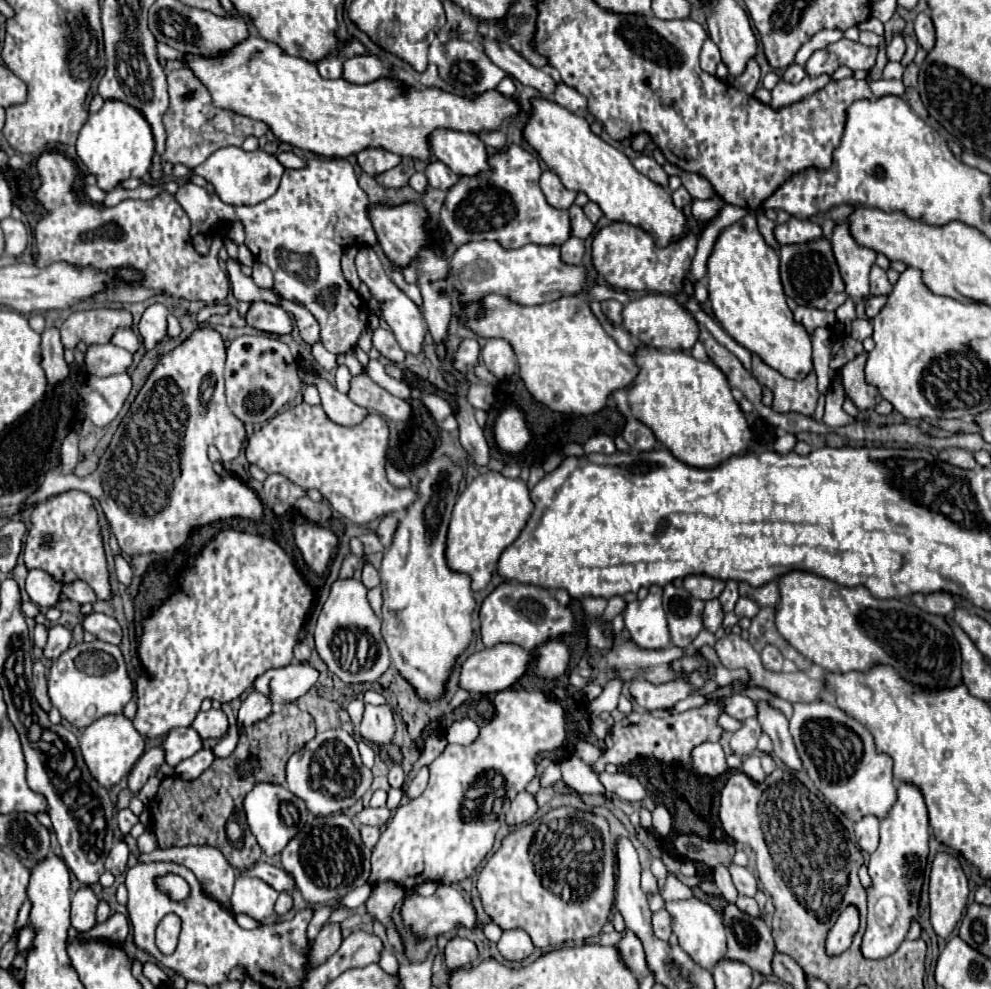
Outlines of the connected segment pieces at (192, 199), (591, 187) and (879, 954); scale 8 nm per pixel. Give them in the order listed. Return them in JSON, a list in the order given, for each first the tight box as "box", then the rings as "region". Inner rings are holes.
[{"box":[177,157,375,355],"region":[[[315,157],[315,159],[307,159],[307,165],[303,169],[287,169],[277,193],[257,205],[241,205],[241,207],[227,205],[217,195],[209,195],[203,187],[197,187],[193,183],[189,183],[187,187],[181,187],[177,195],[179,195],[181,207],[187,211],[191,219],[191,235],[197,235],[197,233],[213,235],[211,231],[207,233],[207,225],[219,225],[219,221],[243,223],[245,245],[249,247],[249,251],[255,255],[257,261],[265,263],[273,271],[275,291],[283,299],[295,301],[313,313],[313,317],[319,321],[321,343],[325,345],[327,351],[335,355],[343,355],[357,345],[359,335],[367,325],[369,309],[365,301],[357,295],[357,291],[351,289],[351,285],[345,281],[339,259],[345,247],[359,243],[359,235],[373,235],[375,231],[367,217],[369,199],[365,191],[359,187],[355,171],[347,159]]]},{"box":[523,97,685,247],"region":[[[543,97],[531,99],[531,115],[523,127],[523,139],[539,153],[543,163],[559,175],[563,185],[573,191],[583,191],[597,203],[611,221],[625,221],[647,229],[659,247],[677,239],[685,227],[685,215],[671,201],[671,195],[645,175],[641,175],[631,159],[597,137],[585,117],[571,113],[559,103]]]},{"box":[861,785,929,959],"region":[[[899,785],[899,799],[881,821],[881,841],[869,859],[871,887],[867,887],[867,927],[861,941],[861,955],[867,959],[883,959],[897,951],[897,947],[907,937],[911,921],[919,915],[919,899],[923,889],[923,877],[929,855],[929,821],[923,795],[913,785]],[[907,857],[915,857],[921,871],[921,879],[907,877]],[[917,893],[917,903],[913,901]]]}]

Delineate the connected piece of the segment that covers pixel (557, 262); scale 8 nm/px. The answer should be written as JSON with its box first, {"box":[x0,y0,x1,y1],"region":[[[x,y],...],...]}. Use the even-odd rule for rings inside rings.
{"box":[449,241,587,305],"region":[[[477,241],[477,243],[461,245],[453,253],[449,265],[451,265],[451,275],[453,275],[451,277],[453,287],[459,291],[461,303],[481,299],[483,295],[489,295],[489,293],[501,293],[521,305],[541,305],[541,303],[557,301],[563,295],[581,293],[585,289],[585,279],[587,279],[587,269],[583,265],[567,265],[561,261],[561,253],[557,245],[525,245],[521,249],[505,249],[497,241]]]}

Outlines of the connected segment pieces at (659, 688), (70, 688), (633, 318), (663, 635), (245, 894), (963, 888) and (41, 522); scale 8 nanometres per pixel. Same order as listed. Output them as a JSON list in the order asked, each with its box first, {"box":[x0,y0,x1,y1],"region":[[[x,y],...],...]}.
[{"box":[629,679,695,711],"region":[[[635,679],[629,685],[629,693],[633,697],[633,701],[641,707],[645,707],[647,711],[653,709],[669,709],[673,707],[677,701],[685,699],[687,695],[691,695],[695,691],[695,687],[691,687],[689,683],[677,679],[677,681],[669,681],[663,685],[653,685],[645,679]]]},{"box":[49,641,135,729],"region":[[[105,641],[81,643],[67,649],[49,669],[49,697],[61,717],[73,727],[85,729],[105,713],[123,713],[125,703],[133,699],[135,683],[129,677],[127,663],[117,645]]]},{"box":[623,293,699,351],"region":[[[663,293],[645,295],[641,299],[633,299],[631,303],[627,303],[623,307],[623,327],[639,343],[657,347],[657,349],[671,349],[671,351],[675,351],[675,349],[687,351],[695,345],[695,341],[699,337],[695,317],[683,305],[679,305],[673,295],[663,295]]]},{"box":[623,585,671,649],"region":[[[653,585],[649,587],[649,595],[643,601],[631,601],[623,611],[625,627],[631,639],[643,649],[665,649],[671,645],[661,595],[663,589]]]},{"box":[231,875,277,922],"region":[[[239,875],[235,879],[235,889],[231,897],[231,907],[235,913],[245,913],[259,922],[263,922],[273,913],[277,901],[277,891],[257,877]]]},{"box":[929,853,967,939],"region":[[[937,853],[929,877],[931,923],[939,937],[947,939],[957,927],[967,905],[967,877],[955,857]]]},{"box":[23,491,113,601],"region":[[[65,491],[33,507],[23,561],[29,571],[43,569],[63,585],[77,579],[85,581],[101,601],[111,601],[113,597],[97,511],[93,507],[93,499],[83,491]]]}]

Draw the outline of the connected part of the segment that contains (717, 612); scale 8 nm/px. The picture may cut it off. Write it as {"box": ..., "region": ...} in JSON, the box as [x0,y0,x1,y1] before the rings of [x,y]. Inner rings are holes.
{"box":[703,599,723,633],"region":[[[711,599],[705,603],[705,611],[703,611],[703,623],[705,623],[705,629],[709,629],[711,633],[715,633],[721,623],[723,623],[723,611],[721,611],[721,603],[719,599]]]}

